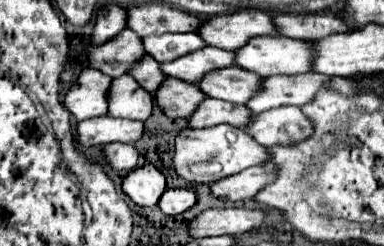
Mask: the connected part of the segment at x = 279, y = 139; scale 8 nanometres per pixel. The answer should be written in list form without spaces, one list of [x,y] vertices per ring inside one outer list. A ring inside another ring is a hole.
[[[279,107],[255,115],[255,121],[247,127],[261,145],[283,145],[293,147],[309,139],[315,131],[315,125],[307,119],[301,107]]]

